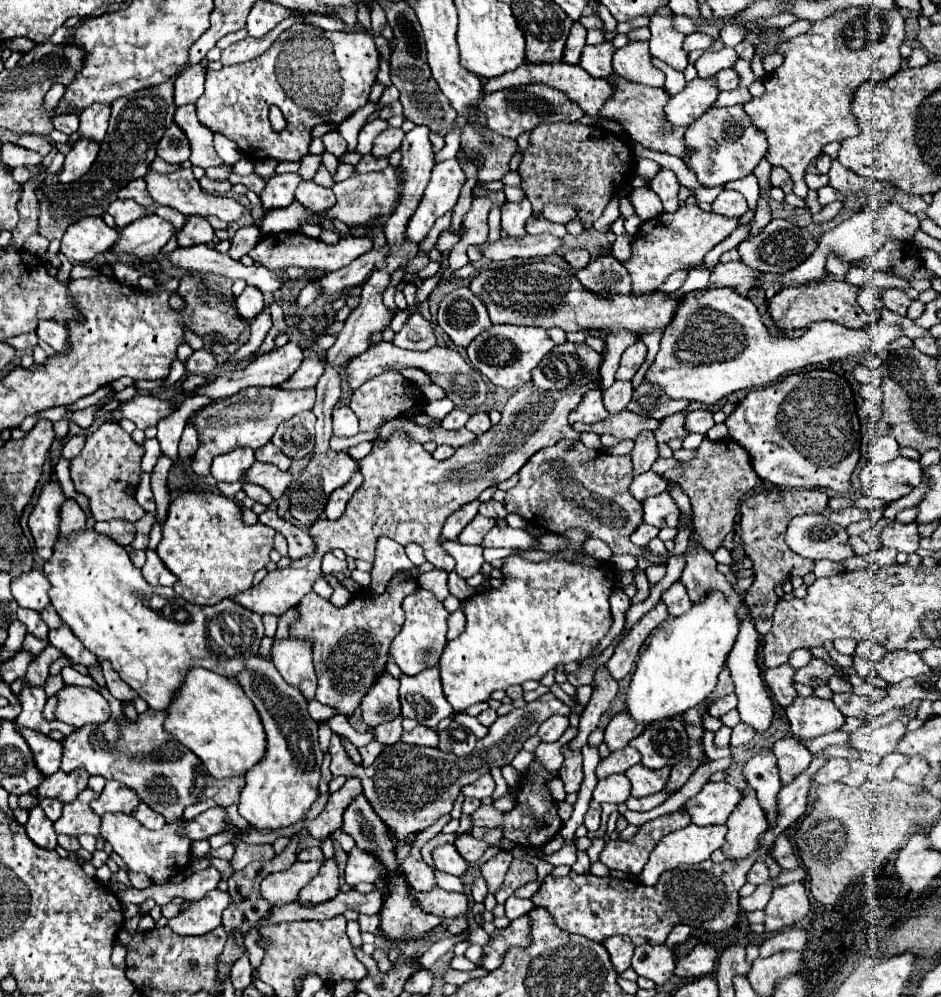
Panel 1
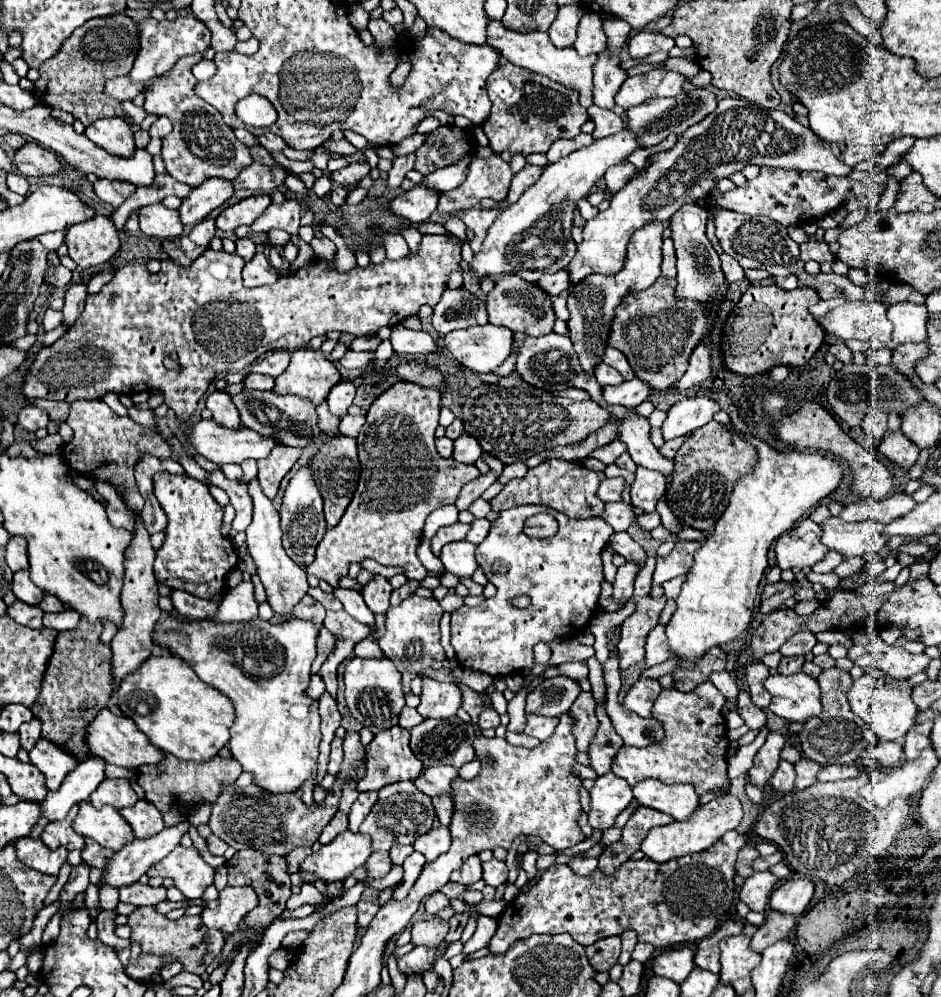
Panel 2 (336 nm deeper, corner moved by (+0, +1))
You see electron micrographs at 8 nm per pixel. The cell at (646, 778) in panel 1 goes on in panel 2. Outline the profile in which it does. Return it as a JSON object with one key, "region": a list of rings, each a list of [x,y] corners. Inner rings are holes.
{"region":[[[702,683],[698,685],[694,691],[690,693],[680,693],[676,689],[664,689],[658,695],[658,701],[654,703],[654,717],[658,721],[664,723],[666,729],[666,737],[664,741],[660,741],[658,745],[650,745],[644,749],[638,747],[628,747],[624,745],[622,751],[618,751],[614,763],[612,763],[612,771],[626,779],[630,783],[630,787],[638,785],[640,781],[646,779],[658,779],[666,785],[672,783],[692,783],[696,787],[696,793],[702,795],[706,791],[716,791],[716,789],[728,789],[728,777],[726,777],[726,753],[728,753],[728,737],[726,737],[726,721],[720,713],[722,705],[726,703],[726,699],[722,697],[722,693],[710,683]]]}

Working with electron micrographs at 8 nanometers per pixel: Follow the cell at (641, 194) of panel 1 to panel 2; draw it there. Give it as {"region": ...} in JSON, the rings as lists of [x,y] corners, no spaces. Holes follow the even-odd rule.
{"region":[[[626,163],[626,165],[614,165],[614,169],[608,169],[606,175],[604,175],[604,181],[606,181],[606,187],[612,191],[612,193],[618,193],[620,189],[626,187],[626,183],[630,181],[630,177],[636,173],[636,167],[632,163]]]}

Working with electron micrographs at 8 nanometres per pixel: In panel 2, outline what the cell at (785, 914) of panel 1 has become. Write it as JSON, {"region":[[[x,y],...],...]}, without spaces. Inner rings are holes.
{"region":[[[770,871],[764,873],[754,873],[748,877],[740,889],[740,901],[744,901],[752,911],[764,913],[770,901],[772,891],[778,885],[778,877],[774,877]]]}

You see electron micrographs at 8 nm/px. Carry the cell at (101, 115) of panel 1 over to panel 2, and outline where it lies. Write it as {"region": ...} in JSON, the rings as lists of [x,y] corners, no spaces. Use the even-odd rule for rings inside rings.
{"region":[[[116,77],[106,83],[104,93],[118,101],[132,101],[138,93],[142,93],[142,89],[144,89],[144,85],[134,85],[128,81],[128,77]]]}

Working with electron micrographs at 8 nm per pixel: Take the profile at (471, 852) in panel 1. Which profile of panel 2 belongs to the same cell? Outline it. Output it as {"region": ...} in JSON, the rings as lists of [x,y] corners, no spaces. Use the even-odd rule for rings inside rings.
{"region":[[[472,855],[464,861],[462,869],[456,869],[452,875],[450,875],[450,881],[456,881],[456,883],[464,883],[464,885],[472,885],[476,881],[482,879],[482,861],[478,859],[478,855]]]}

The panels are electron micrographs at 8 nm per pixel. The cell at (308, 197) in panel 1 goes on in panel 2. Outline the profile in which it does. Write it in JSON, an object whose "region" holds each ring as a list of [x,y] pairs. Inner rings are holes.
{"region":[[[286,199],[284,203],[272,203],[266,213],[262,213],[262,217],[258,217],[258,221],[254,221],[250,225],[252,231],[260,231],[266,233],[270,229],[284,229],[290,235],[294,235],[300,227],[300,217],[306,209],[304,201],[298,199]]]}

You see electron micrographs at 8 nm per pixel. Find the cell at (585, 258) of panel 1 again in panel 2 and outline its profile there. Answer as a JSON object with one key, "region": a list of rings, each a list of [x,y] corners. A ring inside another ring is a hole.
{"region":[[[560,269],[556,273],[550,273],[550,275],[544,275],[540,281],[538,281],[538,287],[540,289],[546,289],[546,293],[550,295],[558,295],[562,293],[564,289],[570,289],[570,273],[566,269]]]}

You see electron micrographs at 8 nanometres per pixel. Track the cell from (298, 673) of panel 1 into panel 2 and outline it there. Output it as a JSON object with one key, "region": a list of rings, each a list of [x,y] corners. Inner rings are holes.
{"region":[[[252,479],[248,483],[248,493],[250,493],[252,501],[254,501],[254,519],[252,519],[250,527],[246,529],[246,535],[248,535],[248,551],[250,551],[250,555],[252,555],[252,559],[254,559],[256,567],[258,567],[258,577],[262,579],[262,583],[266,587],[270,607],[274,609],[276,615],[292,617],[294,607],[308,593],[308,587],[310,587],[308,581],[306,581],[306,573],[282,549],[282,529],[280,529],[278,511],[274,509],[272,501],[262,493],[260,483],[256,479]]]}

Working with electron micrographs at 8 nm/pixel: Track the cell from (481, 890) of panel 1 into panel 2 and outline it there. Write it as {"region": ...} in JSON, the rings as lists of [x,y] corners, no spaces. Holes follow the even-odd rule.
{"region":[[[448,881],[440,891],[448,897],[448,899],[460,899],[464,893],[466,893],[466,885],[460,885],[460,883],[452,883],[452,881]]]}

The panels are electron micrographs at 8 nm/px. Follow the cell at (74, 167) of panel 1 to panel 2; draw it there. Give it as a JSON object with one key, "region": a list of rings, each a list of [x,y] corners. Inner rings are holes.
{"region":[[[120,117],[114,119],[98,119],[86,127],[86,137],[94,141],[98,147],[106,149],[110,155],[128,157],[134,153],[134,133],[130,131],[128,123]]]}

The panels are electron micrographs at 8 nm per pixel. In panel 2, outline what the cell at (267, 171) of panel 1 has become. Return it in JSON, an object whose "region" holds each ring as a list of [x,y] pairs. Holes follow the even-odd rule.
{"region":[[[252,163],[246,169],[242,169],[242,173],[234,179],[234,191],[240,189],[248,189],[248,191],[272,191],[276,189],[282,181],[284,181],[286,173],[278,167],[268,167],[262,163]]]}

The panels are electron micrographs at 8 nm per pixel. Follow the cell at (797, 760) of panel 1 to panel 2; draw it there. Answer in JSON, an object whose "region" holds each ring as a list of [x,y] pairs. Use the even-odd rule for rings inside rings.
{"region":[[[780,761],[774,777],[770,779],[770,785],[776,789],[776,791],[782,791],[782,793],[790,793],[794,789],[794,765],[788,763],[788,761]]]}

